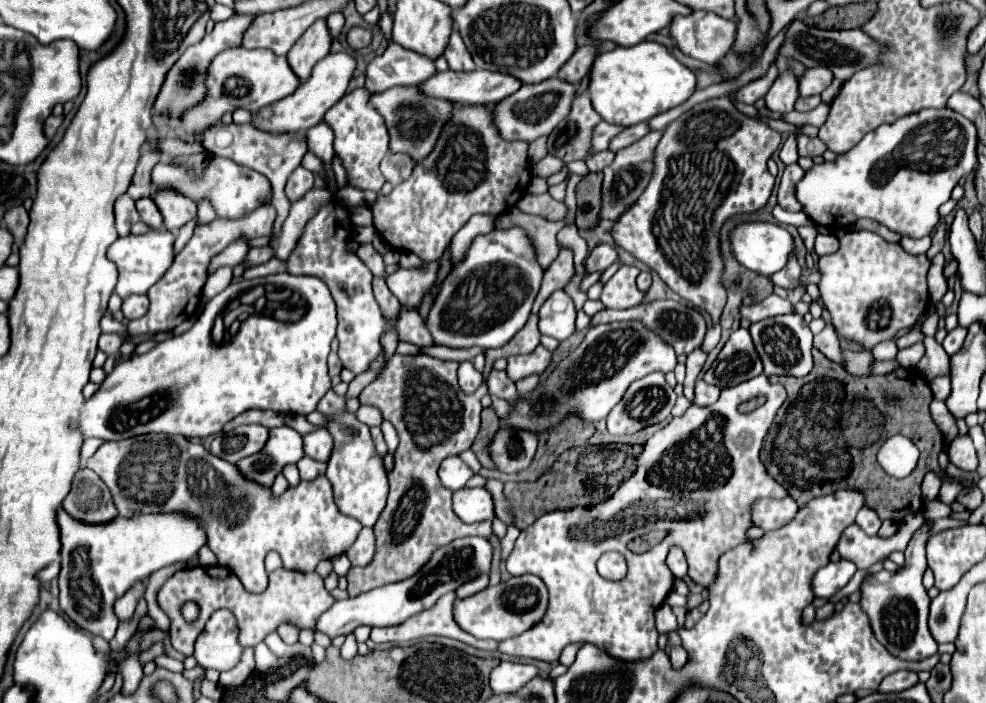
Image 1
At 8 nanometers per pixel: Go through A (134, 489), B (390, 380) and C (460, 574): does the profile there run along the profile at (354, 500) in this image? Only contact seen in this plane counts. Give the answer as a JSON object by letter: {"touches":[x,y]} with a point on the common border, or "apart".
{"A":{"touches":[338,507]},"B":{"touches":[385,501]},"C":"apart"}

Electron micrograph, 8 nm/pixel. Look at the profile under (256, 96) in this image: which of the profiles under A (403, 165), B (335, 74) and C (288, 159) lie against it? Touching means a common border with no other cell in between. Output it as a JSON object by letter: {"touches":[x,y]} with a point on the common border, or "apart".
{"A":"apart","B":{"touches":[280,99]},"C":{"touches":[207,129]}}

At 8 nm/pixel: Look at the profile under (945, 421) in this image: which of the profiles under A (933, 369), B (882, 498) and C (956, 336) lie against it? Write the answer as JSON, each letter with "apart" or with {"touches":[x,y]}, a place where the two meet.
{"A":"apart","B":{"touches":[934,421]},"C":"apart"}

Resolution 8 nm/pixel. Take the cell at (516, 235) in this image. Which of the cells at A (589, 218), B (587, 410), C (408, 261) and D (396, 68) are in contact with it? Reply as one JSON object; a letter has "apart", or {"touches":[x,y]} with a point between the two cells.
{"A":"apart","B":"apart","C":"apart","D":"apart"}

